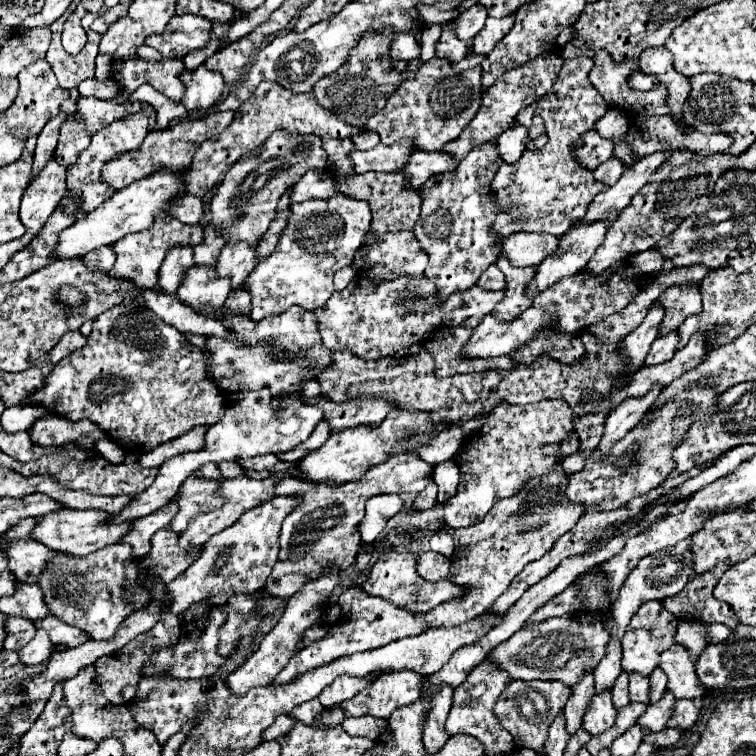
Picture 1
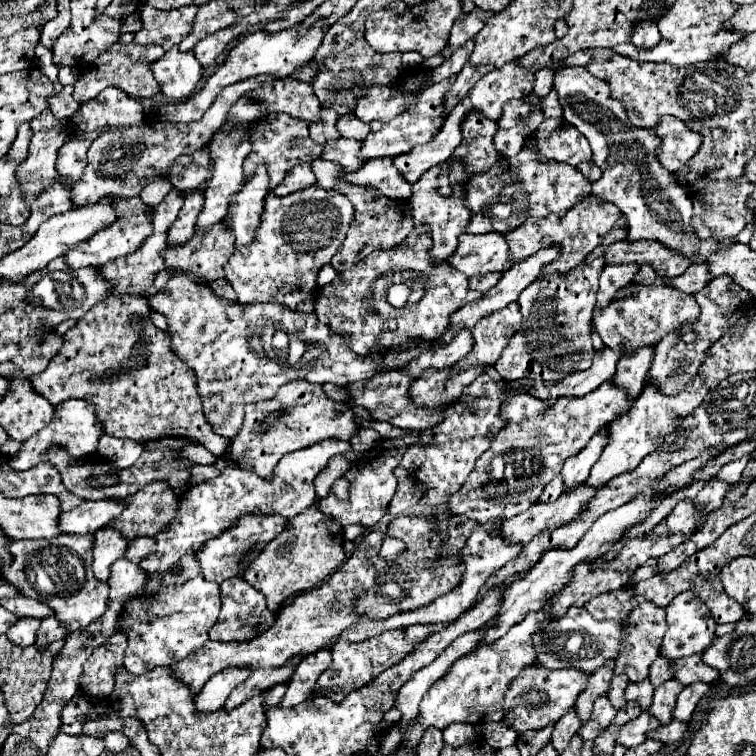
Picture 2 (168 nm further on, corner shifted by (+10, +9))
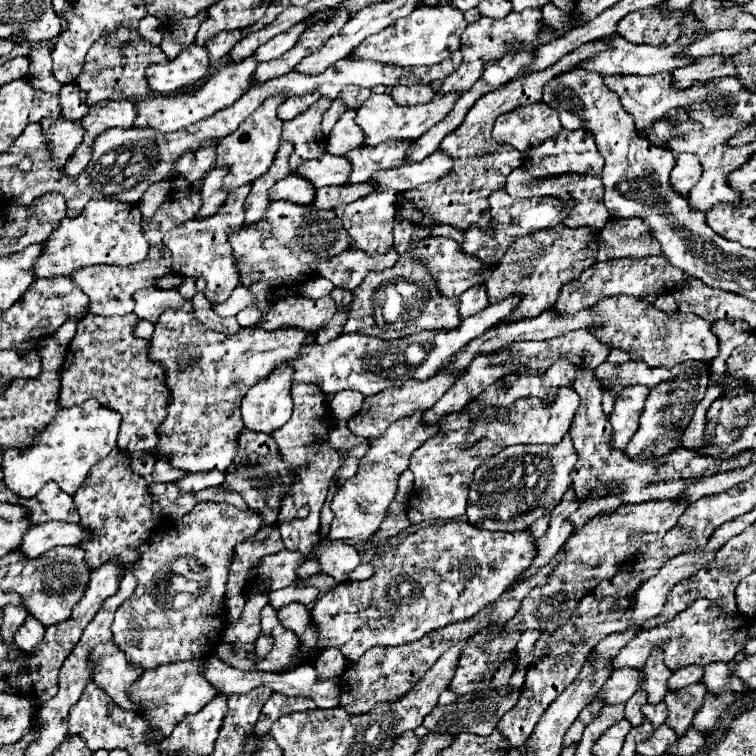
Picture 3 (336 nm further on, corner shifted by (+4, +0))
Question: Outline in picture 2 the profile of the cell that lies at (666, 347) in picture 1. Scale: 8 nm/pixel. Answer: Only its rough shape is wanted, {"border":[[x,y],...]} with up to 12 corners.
{"border":[[654,347],[618,361],[612,383],[640,397]]}

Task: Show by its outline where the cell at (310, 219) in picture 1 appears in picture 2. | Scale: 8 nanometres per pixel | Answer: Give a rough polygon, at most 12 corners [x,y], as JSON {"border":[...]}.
{"border":[[268,193],[224,267],[238,305],[296,309],[342,245],[352,203]]}

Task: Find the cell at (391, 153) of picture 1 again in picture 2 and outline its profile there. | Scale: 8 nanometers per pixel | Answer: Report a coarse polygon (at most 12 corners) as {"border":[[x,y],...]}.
{"border":[[340,137],[328,141],[320,157],[358,171],[360,141]]}

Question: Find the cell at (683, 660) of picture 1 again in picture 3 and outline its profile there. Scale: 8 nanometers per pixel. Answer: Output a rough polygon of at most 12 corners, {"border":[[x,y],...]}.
{"border":[[724,662],[704,666],[710,694],[744,692],[746,686]]}

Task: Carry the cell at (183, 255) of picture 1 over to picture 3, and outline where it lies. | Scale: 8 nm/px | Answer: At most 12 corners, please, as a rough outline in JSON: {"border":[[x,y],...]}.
{"border":[[214,168],[204,178],[202,208],[196,220],[212,216],[226,200],[222,178],[228,168]]}

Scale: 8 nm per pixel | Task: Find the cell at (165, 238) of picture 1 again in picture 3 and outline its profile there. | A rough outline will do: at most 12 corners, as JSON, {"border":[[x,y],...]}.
{"border":[[92,200],[64,218],[36,276],[144,260],[138,204]]}

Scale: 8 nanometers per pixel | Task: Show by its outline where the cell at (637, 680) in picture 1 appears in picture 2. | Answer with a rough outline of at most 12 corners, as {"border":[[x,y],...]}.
{"border":[[646,679],[630,683],[628,701],[638,701],[642,711],[652,703],[654,687]]}

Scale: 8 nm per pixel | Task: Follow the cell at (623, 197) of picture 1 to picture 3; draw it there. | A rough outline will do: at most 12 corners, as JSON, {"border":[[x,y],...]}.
{"border":[[546,228],[512,242],[490,302],[522,296],[506,322],[548,310],[596,262],[598,232]]}

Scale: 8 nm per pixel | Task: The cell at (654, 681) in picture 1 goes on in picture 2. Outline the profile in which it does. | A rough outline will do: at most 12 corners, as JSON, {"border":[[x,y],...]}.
{"border":[[658,657],[648,677],[654,687],[674,677],[672,661]]}

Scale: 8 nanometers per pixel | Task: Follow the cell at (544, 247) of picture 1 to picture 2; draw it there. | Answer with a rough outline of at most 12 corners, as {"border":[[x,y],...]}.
{"border":[[504,235],[458,237],[448,265],[466,277],[506,267]]}

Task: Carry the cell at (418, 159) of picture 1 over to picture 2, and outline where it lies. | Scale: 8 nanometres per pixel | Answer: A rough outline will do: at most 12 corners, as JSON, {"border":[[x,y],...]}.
{"border":[[374,159],[342,181],[378,187],[388,199],[410,199],[410,183],[392,159]]}

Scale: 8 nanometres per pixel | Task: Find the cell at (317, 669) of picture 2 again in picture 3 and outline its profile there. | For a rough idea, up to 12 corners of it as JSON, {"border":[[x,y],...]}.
{"border":[[326,648],[314,662],[318,680],[340,678],[346,658]]}

